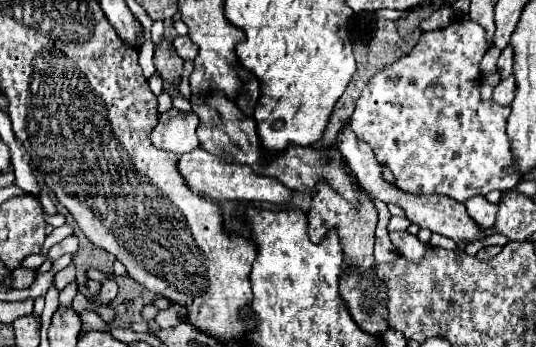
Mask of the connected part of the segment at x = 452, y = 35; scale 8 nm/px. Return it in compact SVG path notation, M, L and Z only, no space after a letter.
M468 17L450 23L444 29L424 31L410 55L398 59L384 71L376 73L356 101L350 117L350 129L368 143L376 159L394 173L394 183L410 193L440 193L466 201L474 195L486 195L492 189L504 191L520 183L520 175L512 169L510 143L506 137L506 119L510 107L480 99L480 61L488 49L486 31Z

